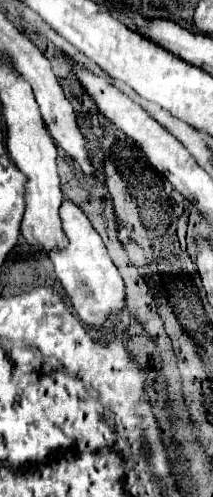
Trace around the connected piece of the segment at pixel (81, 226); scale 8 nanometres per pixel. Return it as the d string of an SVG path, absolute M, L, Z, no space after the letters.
M66 196L60 206L60 218L62 230L68 238L68 246L64 250L52 250L50 260L54 262L56 276L62 282L74 306L74 312L80 316L84 324L100 328L112 312L118 312L124 306L124 282L118 274L118 268L110 260L100 234L92 228L86 214Z

